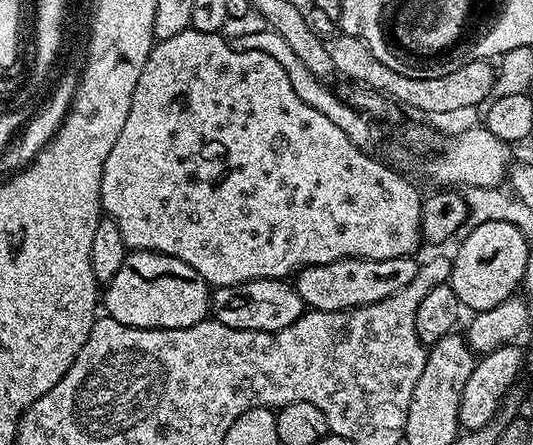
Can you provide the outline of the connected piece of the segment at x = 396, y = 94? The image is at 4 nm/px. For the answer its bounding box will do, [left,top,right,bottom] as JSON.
[327,33,498,115]

